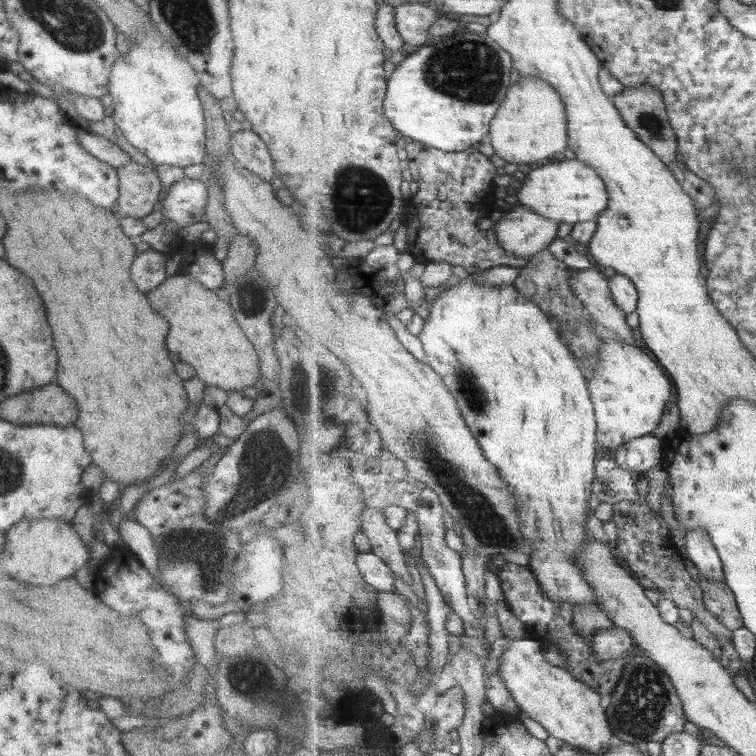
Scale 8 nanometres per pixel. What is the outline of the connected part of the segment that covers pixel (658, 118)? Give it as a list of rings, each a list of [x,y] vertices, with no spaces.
[[[642,84],[638,87],[623,87],[614,97],[614,103],[621,112],[625,122],[632,128],[645,144],[649,145],[664,160],[665,166],[681,158],[678,152],[678,140],[672,122],[669,120],[663,93],[653,85]]]

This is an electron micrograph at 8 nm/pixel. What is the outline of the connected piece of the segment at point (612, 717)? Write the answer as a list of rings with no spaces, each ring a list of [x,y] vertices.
[[[636,651],[622,670],[606,709],[615,737],[631,744],[662,743],[668,736],[683,732],[686,712],[678,690],[665,670],[642,651]]]

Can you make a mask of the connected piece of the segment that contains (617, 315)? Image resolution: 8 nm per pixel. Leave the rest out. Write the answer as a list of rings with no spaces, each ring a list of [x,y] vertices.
[[[597,265],[576,269],[570,276],[570,286],[598,325],[617,333],[629,344],[642,345],[638,331],[629,328],[627,324],[626,312],[615,304],[610,280],[605,278]]]

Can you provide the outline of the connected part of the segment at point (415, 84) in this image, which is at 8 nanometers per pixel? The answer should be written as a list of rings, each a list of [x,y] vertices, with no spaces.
[[[467,29],[436,38],[433,42],[413,49],[413,52],[415,54],[411,54],[410,50],[409,56],[388,77],[387,98],[384,100],[385,114],[401,136],[445,152],[463,152],[486,140],[492,120],[514,84],[511,78],[514,69],[512,54],[505,52],[487,34],[477,34]]]

